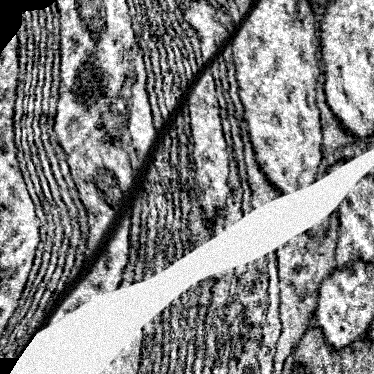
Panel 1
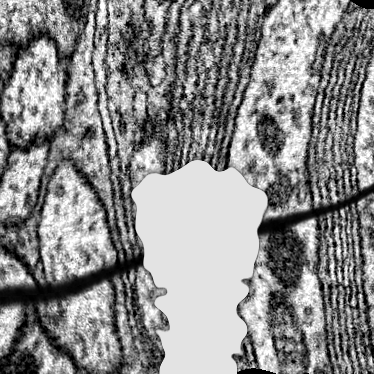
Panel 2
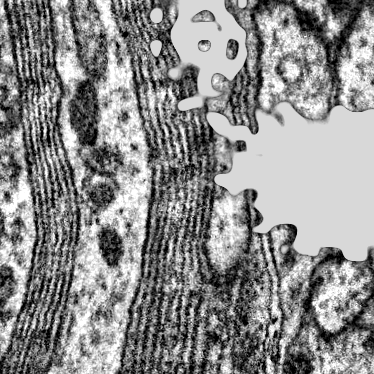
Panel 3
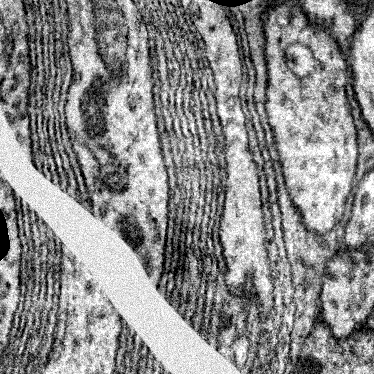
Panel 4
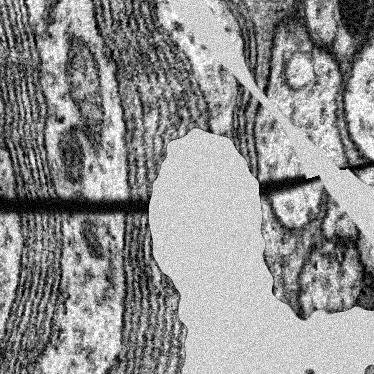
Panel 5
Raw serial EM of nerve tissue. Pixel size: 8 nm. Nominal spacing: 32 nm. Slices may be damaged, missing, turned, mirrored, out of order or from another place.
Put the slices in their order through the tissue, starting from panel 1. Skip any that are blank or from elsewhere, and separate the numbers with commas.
1, 2, 3, 4, 5

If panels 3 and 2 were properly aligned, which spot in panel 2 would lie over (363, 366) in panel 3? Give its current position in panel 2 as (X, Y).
(10, 0)

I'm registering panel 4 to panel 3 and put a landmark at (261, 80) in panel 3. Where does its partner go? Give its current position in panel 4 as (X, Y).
(270, 76)

